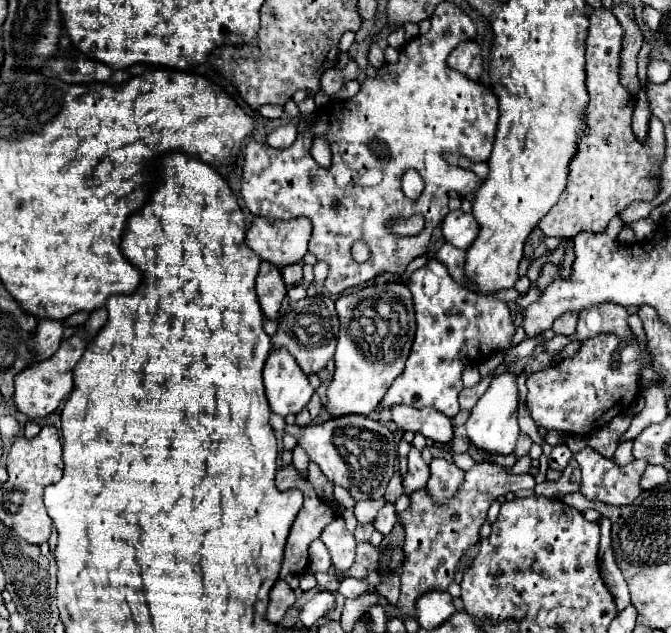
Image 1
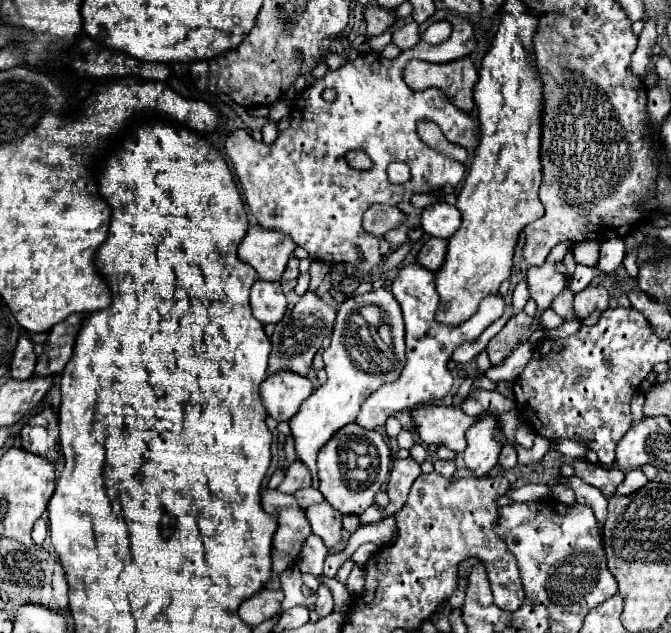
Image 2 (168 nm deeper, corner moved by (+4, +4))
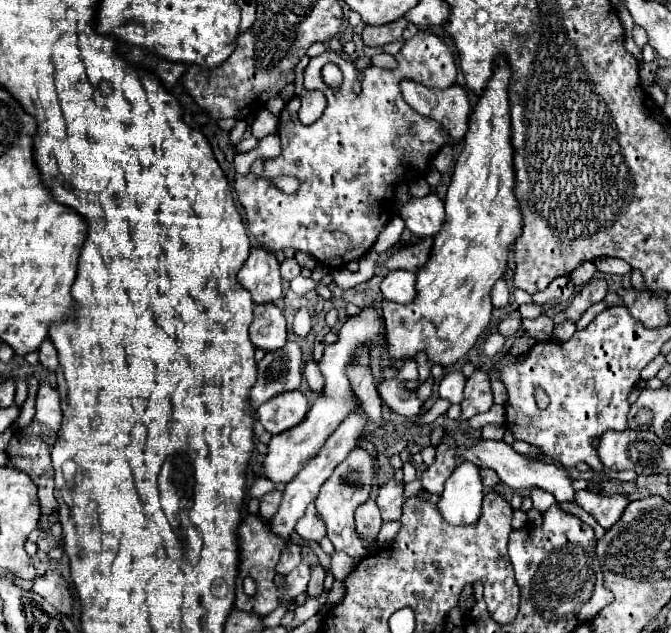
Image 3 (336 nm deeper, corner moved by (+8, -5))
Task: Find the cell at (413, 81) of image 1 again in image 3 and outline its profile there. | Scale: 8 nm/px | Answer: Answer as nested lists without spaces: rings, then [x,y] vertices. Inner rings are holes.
[[[418,31],[412,39],[404,43],[400,53],[396,55],[398,67],[396,69],[380,69],[380,67],[368,67],[362,77],[362,93],[352,93],[352,83],[358,77],[358,69],[342,59],[334,51],[324,51],[318,57],[312,57],[308,67],[304,69],[304,87],[314,91],[320,89],[326,95],[326,109],[318,121],[312,125],[302,125],[298,121],[298,109],[300,99],[294,97],[286,103],[278,117],[278,133],[282,137],[282,155],[276,159],[268,159],[264,163],[264,175],[266,179],[254,179],[252,175],[235,175],[234,189],[246,211],[246,227],[256,237],[260,245],[264,245],[268,251],[282,251],[286,247],[292,247],[296,251],[308,253],[310,257],[318,259],[326,267],[344,267],[350,261],[356,261],[364,257],[376,243],[378,233],[386,227],[386,223],[392,217],[392,201],[394,201],[394,189],[404,183],[408,177],[418,177],[418,171],[426,169],[426,163],[436,157],[436,151],[444,147],[446,133],[442,127],[430,119],[424,117],[404,101],[400,93],[400,81],[410,79],[426,87],[434,89],[446,89],[456,83],[456,65],[452,51],[448,45],[426,31]],[[326,63],[334,63],[342,71],[342,83],[338,89],[330,87],[322,79],[322,67]],[[290,175],[300,181],[300,187],[294,195],[284,195],[280,189],[276,189],[268,177],[280,177]]]

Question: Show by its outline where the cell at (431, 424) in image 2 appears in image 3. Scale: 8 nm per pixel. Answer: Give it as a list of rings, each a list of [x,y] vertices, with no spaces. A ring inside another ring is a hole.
[[[468,435],[466,437],[466,447],[462,447],[462,455],[464,459],[468,459],[470,463],[476,463],[478,467],[488,467],[494,469],[500,477],[502,483],[506,483],[512,489],[530,489],[530,487],[540,487],[548,493],[554,495],[556,503],[574,503],[574,487],[572,487],[572,477],[566,469],[554,465],[554,463],[546,463],[544,459],[528,459],[520,453],[516,453],[508,443],[504,441],[488,441],[488,439],[472,439]]]

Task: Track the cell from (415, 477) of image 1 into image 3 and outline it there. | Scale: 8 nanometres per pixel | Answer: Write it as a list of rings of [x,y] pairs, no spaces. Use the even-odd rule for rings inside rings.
[[[390,479],[384,487],[380,487],[376,503],[382,513],[382,521],[398,521],[402,515],[402,491],[404,483],[396,483]]]

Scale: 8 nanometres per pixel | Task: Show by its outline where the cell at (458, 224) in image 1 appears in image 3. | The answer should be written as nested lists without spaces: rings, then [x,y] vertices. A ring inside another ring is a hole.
[[[428,193],[426,197],[410,197],[406,203],[396,205],[394,213],[402,217],[406,229],[420,239],[434,237],[444,225],[444,203],[436,193]]]

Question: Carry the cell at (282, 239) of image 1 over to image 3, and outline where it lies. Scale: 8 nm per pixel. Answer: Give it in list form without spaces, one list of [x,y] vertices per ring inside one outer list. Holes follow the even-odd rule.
[[[254,247],[250,251],[250,257],[238,271],[238,283],[246,291],[250,291],[252,301],[258,305],[276,303],[284,297],[278,259],[274,257],[274,253],[262,247]]]

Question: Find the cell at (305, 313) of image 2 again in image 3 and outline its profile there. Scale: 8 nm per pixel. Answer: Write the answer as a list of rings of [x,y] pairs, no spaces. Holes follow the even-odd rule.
[[[288,341],[282,349],[266,353],[258,363],[258,379],[248,393],[248,403],[256,411],[272,397],[294,391],[302,381],[302,353],[296,341]]]

